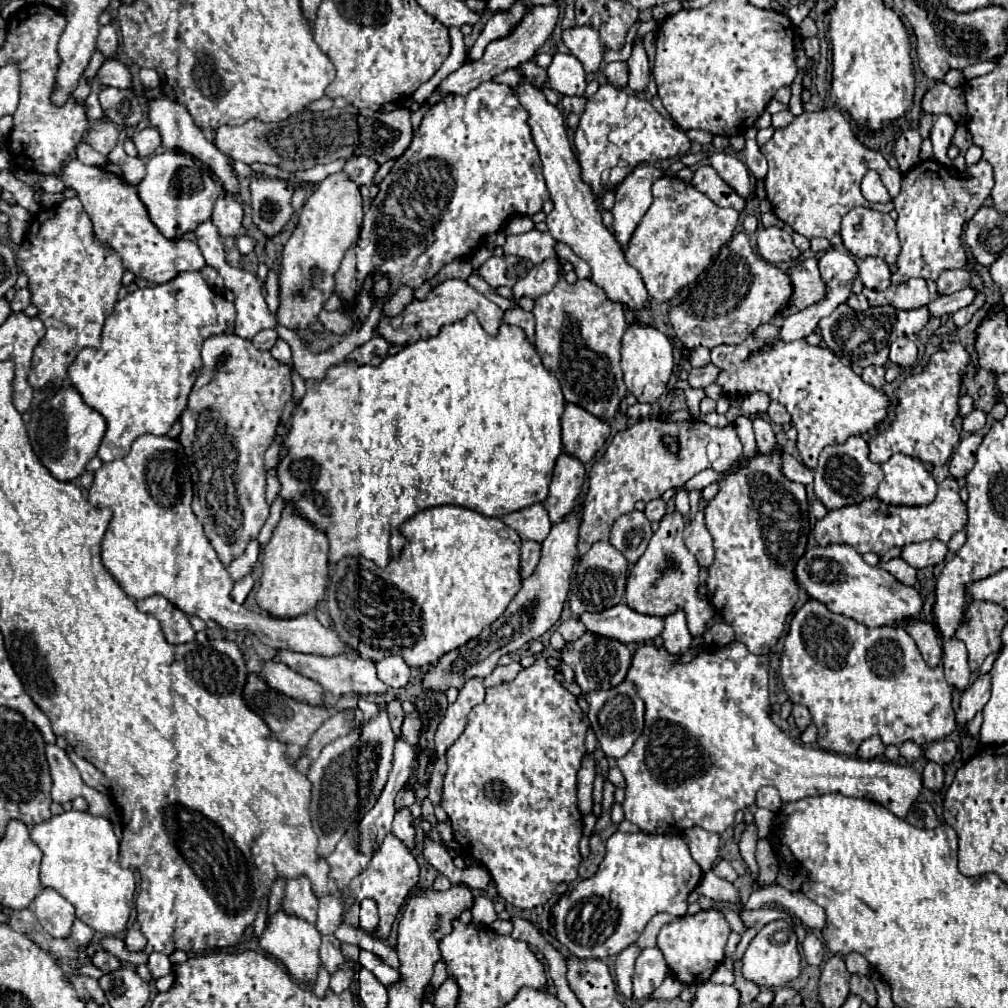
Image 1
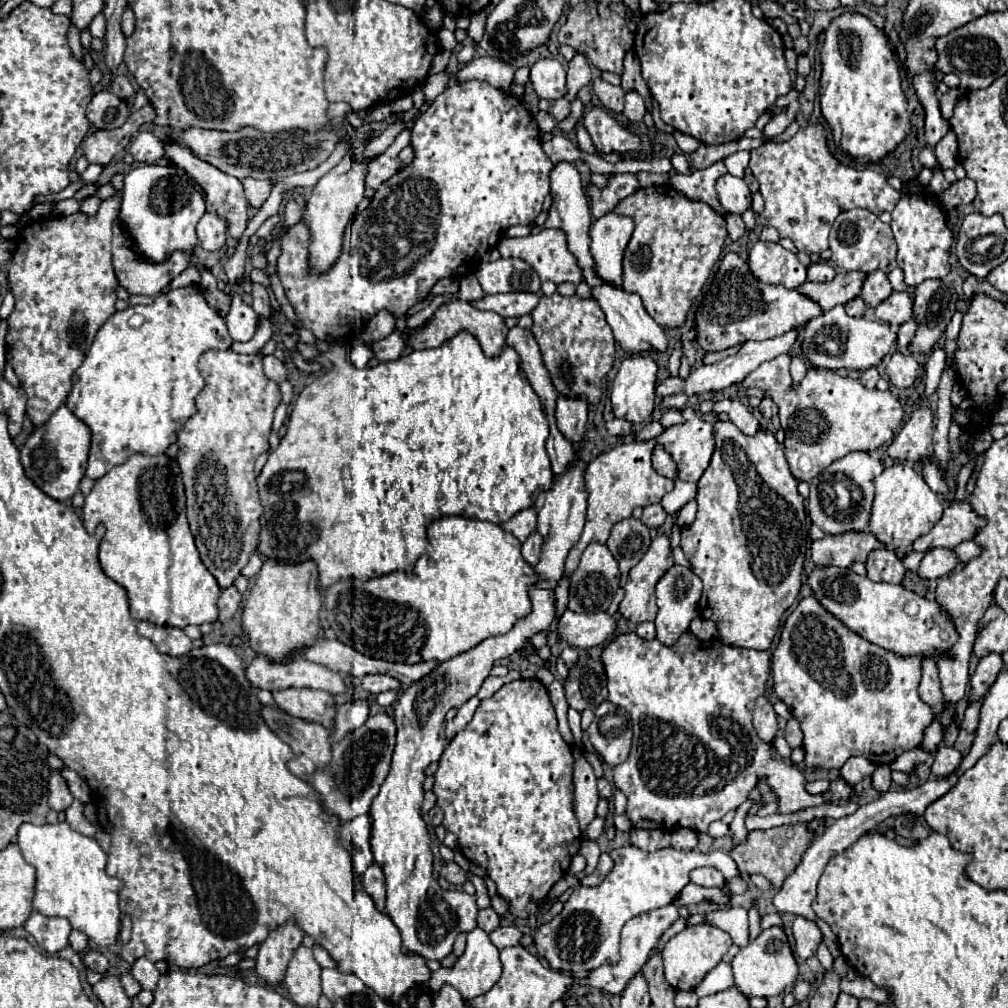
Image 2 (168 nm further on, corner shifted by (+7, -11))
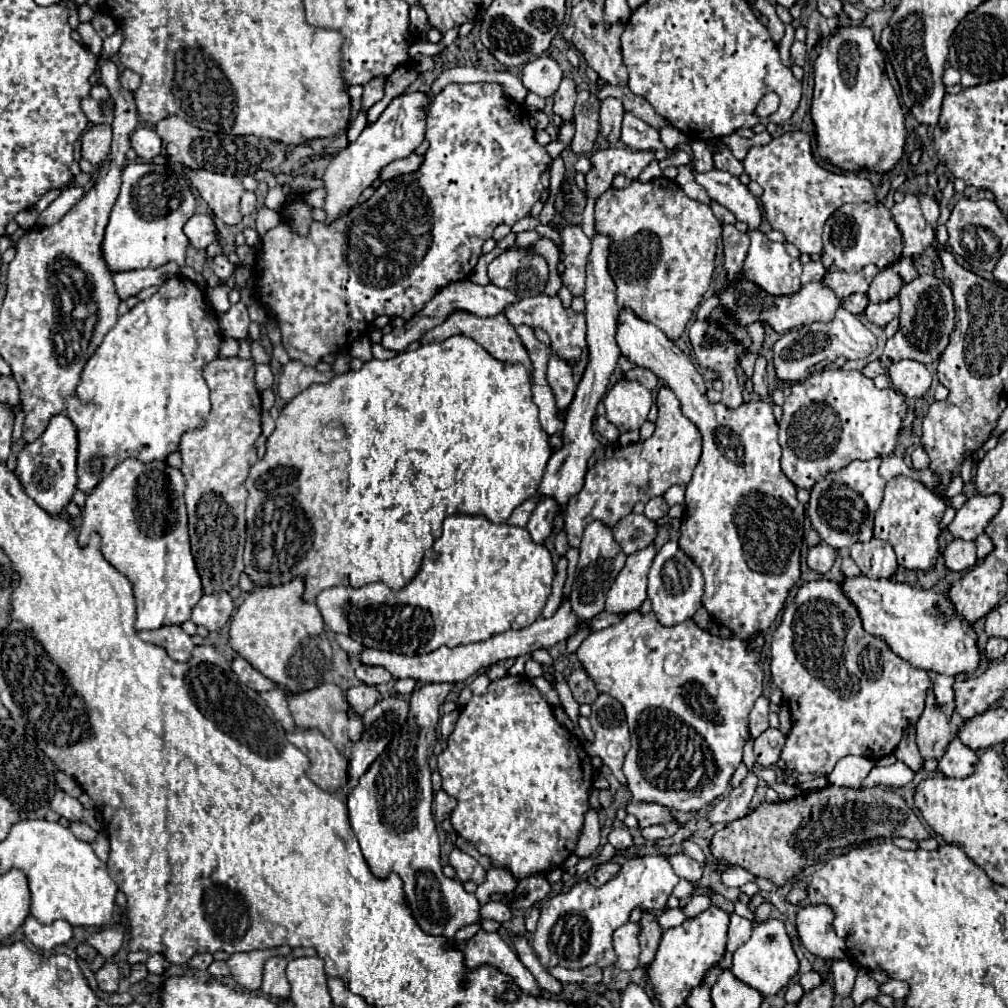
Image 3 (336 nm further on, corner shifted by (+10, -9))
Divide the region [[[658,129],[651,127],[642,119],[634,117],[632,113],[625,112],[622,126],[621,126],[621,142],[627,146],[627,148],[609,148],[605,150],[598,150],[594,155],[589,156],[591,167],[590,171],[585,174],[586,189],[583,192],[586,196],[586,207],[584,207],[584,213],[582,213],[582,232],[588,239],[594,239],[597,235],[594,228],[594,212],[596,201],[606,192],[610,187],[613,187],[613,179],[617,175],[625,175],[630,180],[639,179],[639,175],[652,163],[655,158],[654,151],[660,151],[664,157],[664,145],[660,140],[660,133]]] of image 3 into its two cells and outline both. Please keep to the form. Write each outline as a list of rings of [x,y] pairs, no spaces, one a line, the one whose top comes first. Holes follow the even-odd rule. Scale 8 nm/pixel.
[[[625,112],[621,126],[621,142],[633,150],[660,151],[664,157],[664,145],[660,140],[658,129],[651,127],[642,119]]]
[[[609,148],[598,150],[589,156],[591,167],[585,174],[586,207],[582,213],[582,232],[588,239],[597,235],[594,228],[596,201],[610,187],[617,175],[625,175],[630,180],[639,179],[639,175],[655,158],[652,150],[633,150],[630,148]]]

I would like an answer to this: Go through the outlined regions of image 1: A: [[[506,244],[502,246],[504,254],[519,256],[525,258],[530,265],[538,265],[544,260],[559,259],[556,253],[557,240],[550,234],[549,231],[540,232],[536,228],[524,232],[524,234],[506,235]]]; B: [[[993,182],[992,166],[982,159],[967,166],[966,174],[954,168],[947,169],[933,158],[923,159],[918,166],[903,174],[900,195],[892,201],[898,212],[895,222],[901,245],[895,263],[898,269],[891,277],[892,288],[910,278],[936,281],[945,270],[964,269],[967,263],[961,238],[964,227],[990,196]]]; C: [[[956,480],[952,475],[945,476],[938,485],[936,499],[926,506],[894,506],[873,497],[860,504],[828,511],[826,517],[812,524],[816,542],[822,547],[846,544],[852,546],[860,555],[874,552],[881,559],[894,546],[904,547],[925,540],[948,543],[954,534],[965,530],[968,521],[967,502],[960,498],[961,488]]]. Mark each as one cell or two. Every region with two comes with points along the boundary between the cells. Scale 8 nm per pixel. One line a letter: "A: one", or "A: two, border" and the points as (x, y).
A: one
B: one
C: one

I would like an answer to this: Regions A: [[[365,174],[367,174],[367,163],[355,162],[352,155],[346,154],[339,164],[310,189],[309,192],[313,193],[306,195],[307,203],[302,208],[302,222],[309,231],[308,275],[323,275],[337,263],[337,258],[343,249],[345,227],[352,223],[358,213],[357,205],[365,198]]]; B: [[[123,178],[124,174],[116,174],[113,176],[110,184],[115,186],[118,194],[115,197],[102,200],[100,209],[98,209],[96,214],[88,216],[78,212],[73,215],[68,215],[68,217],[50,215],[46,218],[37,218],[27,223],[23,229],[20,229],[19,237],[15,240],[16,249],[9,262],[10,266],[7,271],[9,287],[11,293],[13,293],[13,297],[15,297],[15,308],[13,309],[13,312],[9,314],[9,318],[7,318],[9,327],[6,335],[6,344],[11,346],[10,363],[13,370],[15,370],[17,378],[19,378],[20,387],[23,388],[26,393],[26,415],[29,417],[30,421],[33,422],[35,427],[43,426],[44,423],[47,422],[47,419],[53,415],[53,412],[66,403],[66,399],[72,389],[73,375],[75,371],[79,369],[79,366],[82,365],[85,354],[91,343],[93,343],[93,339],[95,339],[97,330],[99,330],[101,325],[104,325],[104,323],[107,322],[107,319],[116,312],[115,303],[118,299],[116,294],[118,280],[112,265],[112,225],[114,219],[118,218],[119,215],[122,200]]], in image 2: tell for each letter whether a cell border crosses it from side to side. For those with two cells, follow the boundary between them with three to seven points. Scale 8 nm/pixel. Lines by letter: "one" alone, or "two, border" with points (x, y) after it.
A: one
B: one

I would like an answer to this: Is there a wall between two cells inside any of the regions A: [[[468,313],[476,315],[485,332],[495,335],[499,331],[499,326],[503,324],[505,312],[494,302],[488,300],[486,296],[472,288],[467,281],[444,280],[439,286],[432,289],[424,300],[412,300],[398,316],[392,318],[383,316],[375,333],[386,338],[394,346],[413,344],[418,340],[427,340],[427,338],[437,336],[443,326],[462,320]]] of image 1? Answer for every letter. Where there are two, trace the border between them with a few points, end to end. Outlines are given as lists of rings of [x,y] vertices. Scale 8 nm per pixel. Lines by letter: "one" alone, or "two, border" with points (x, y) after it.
A: one

